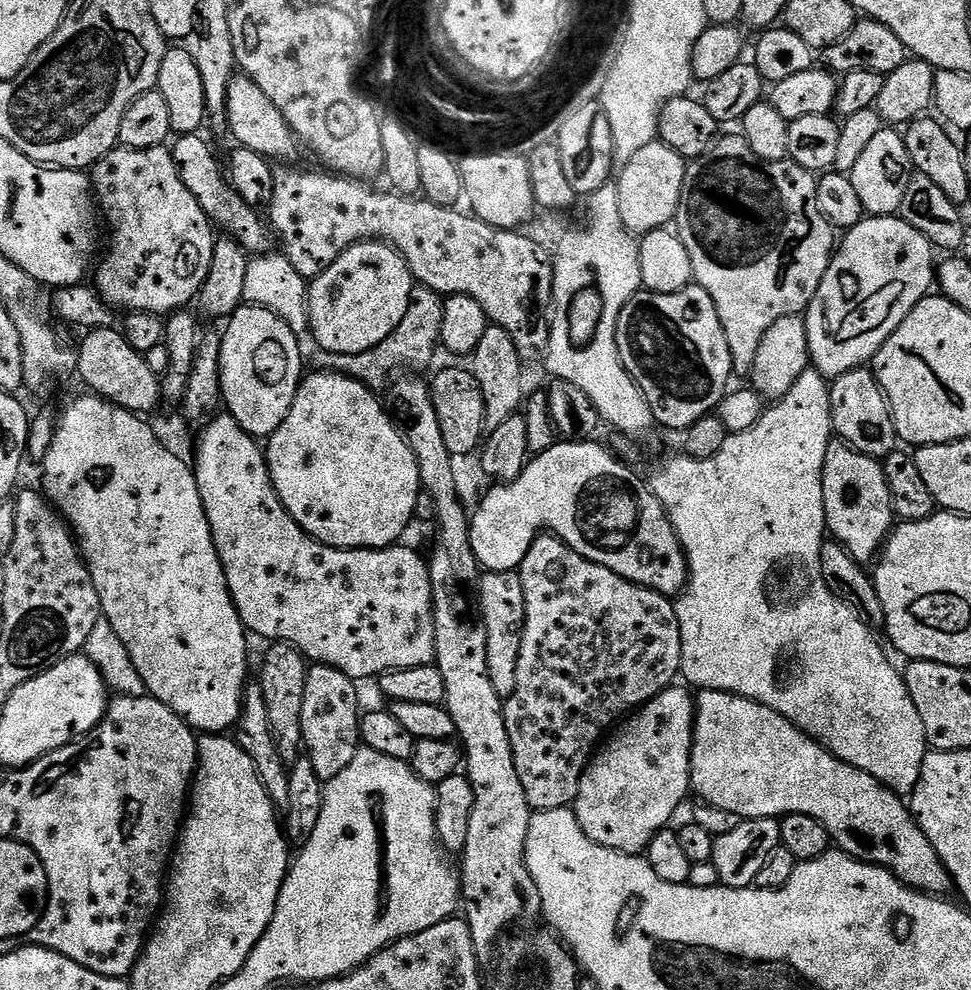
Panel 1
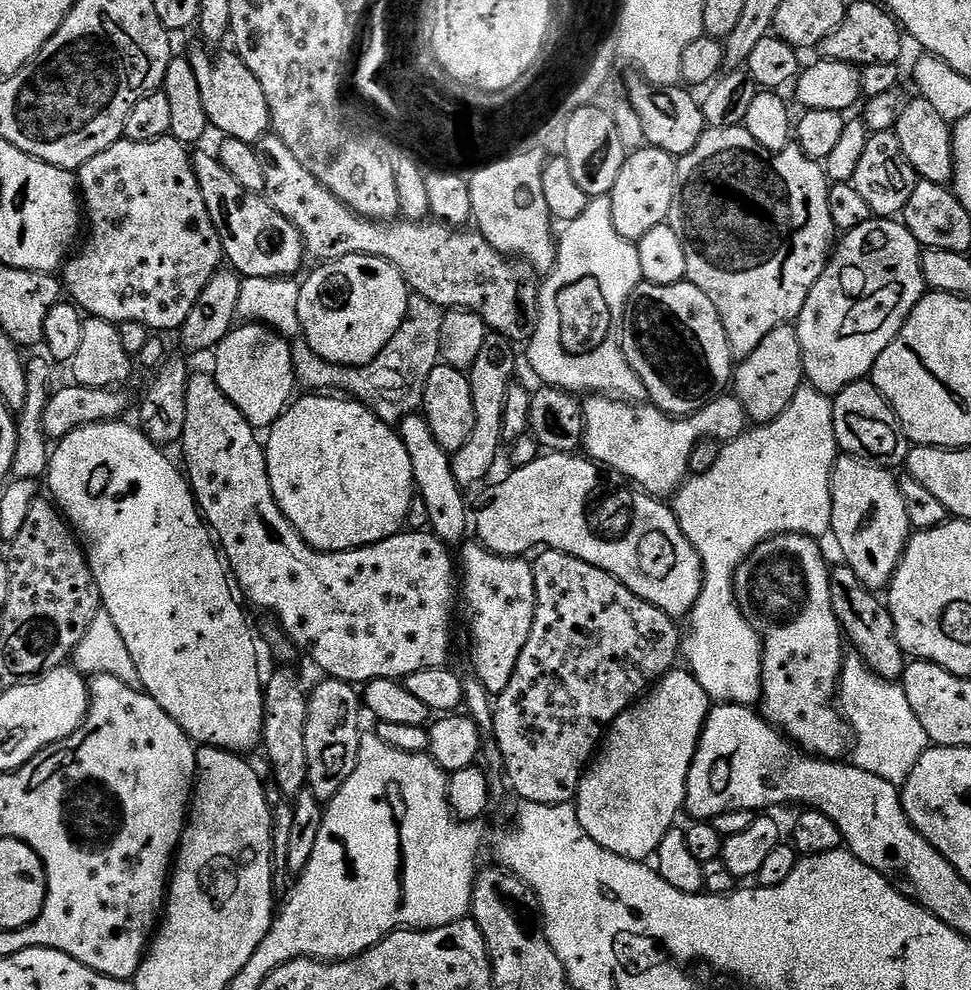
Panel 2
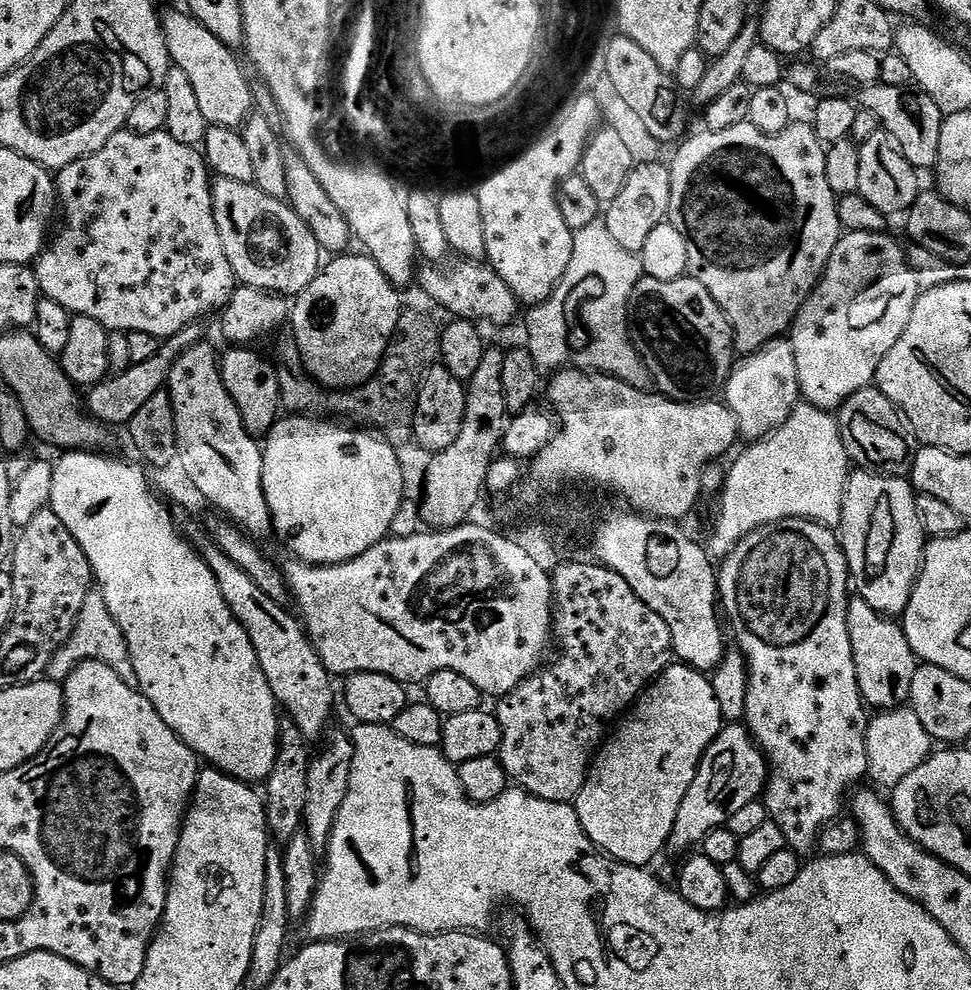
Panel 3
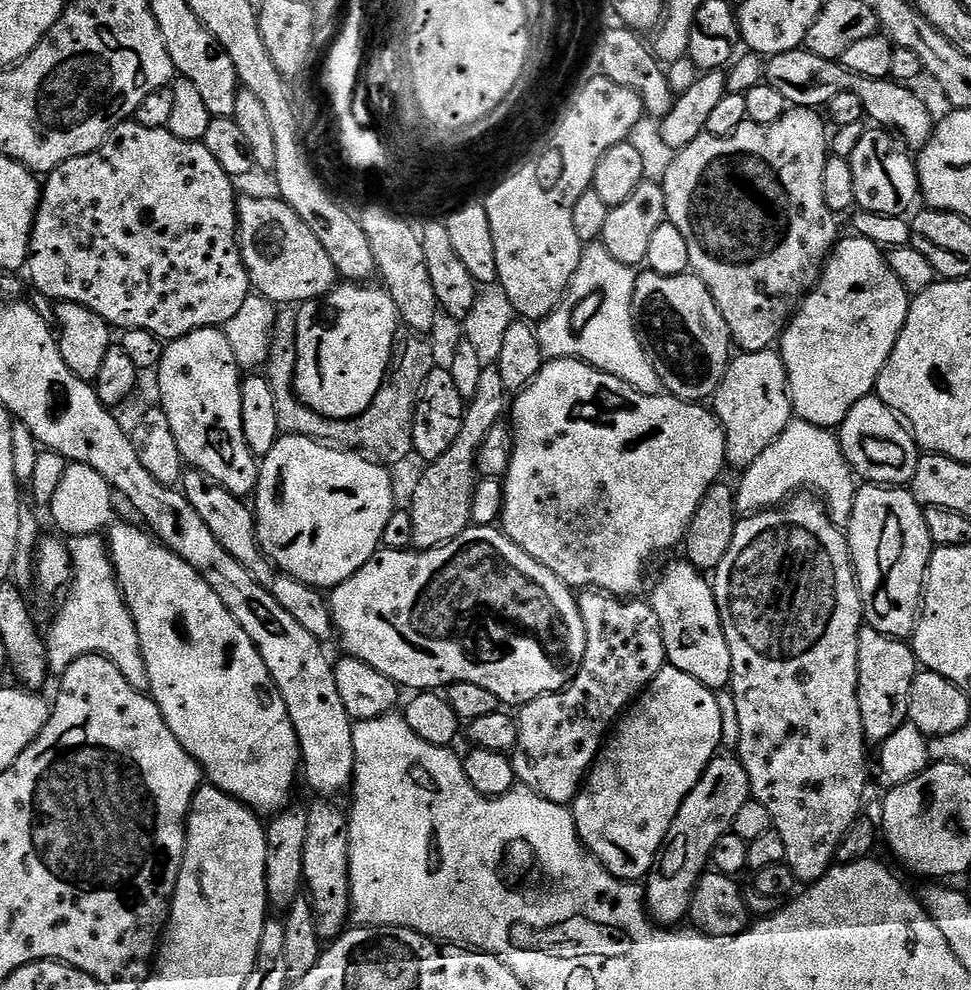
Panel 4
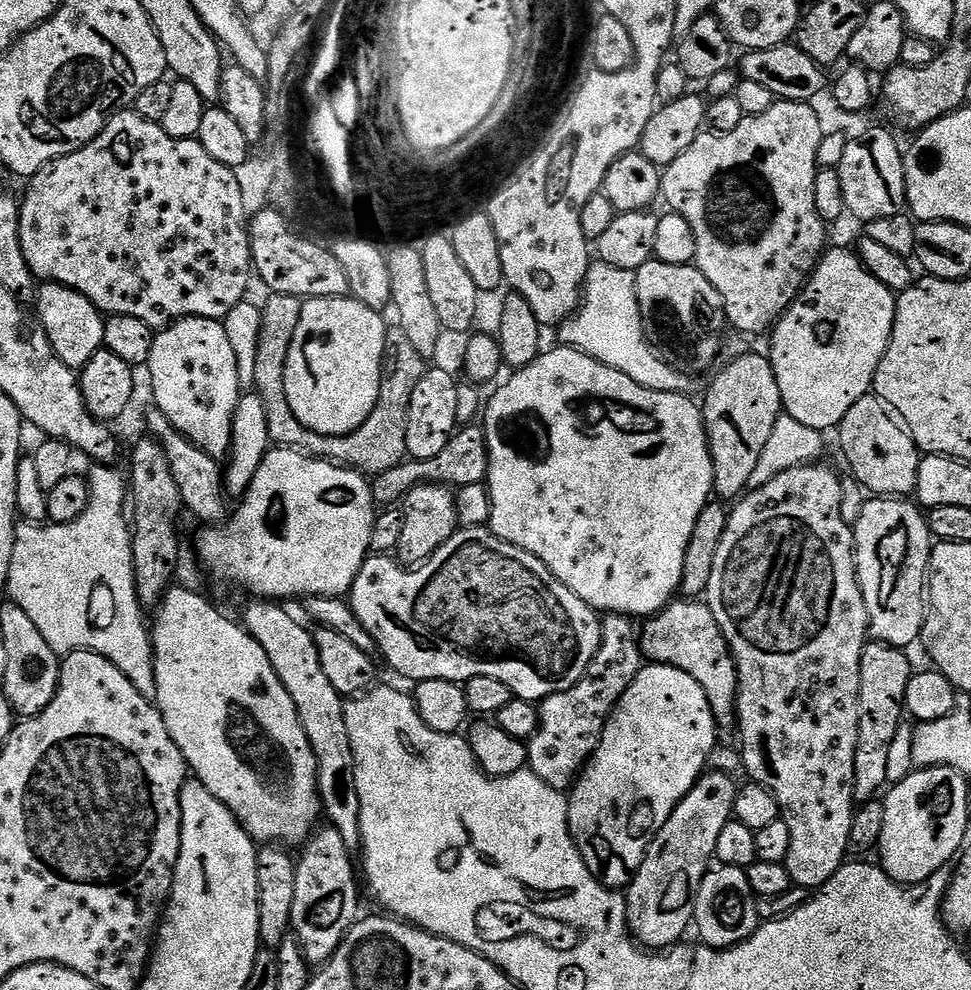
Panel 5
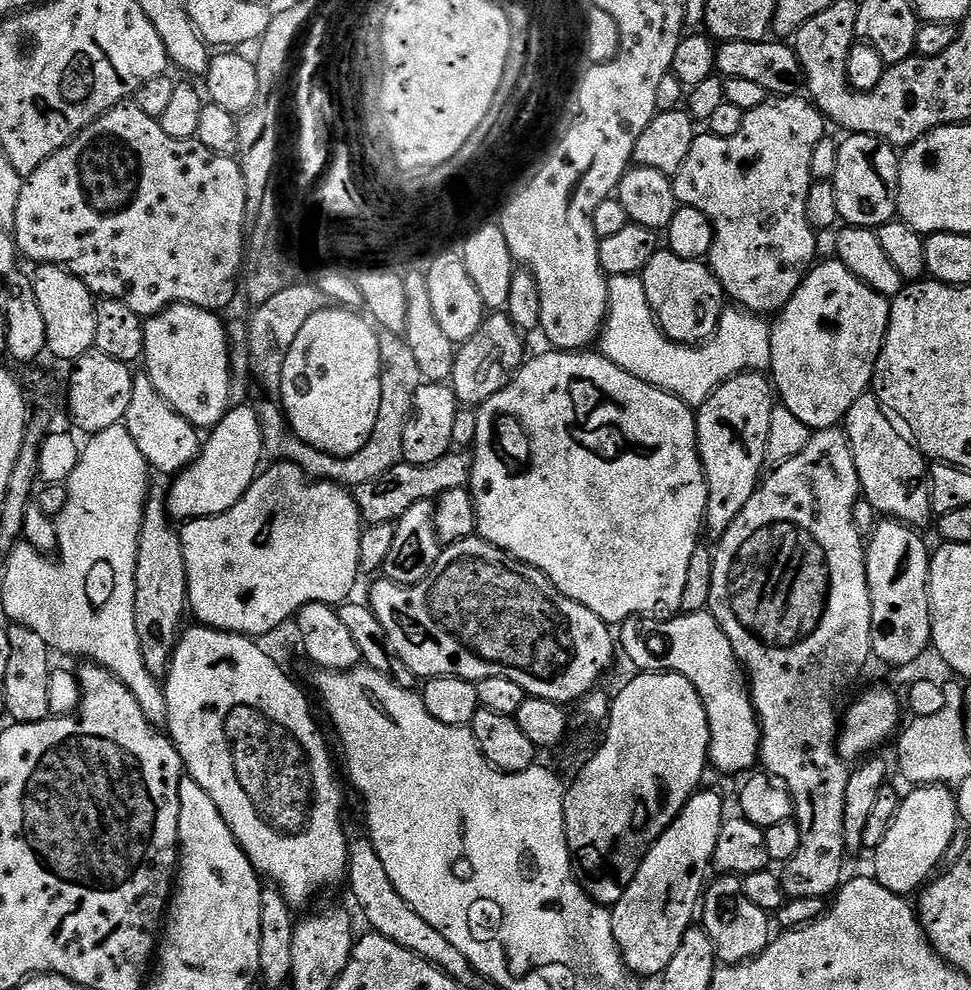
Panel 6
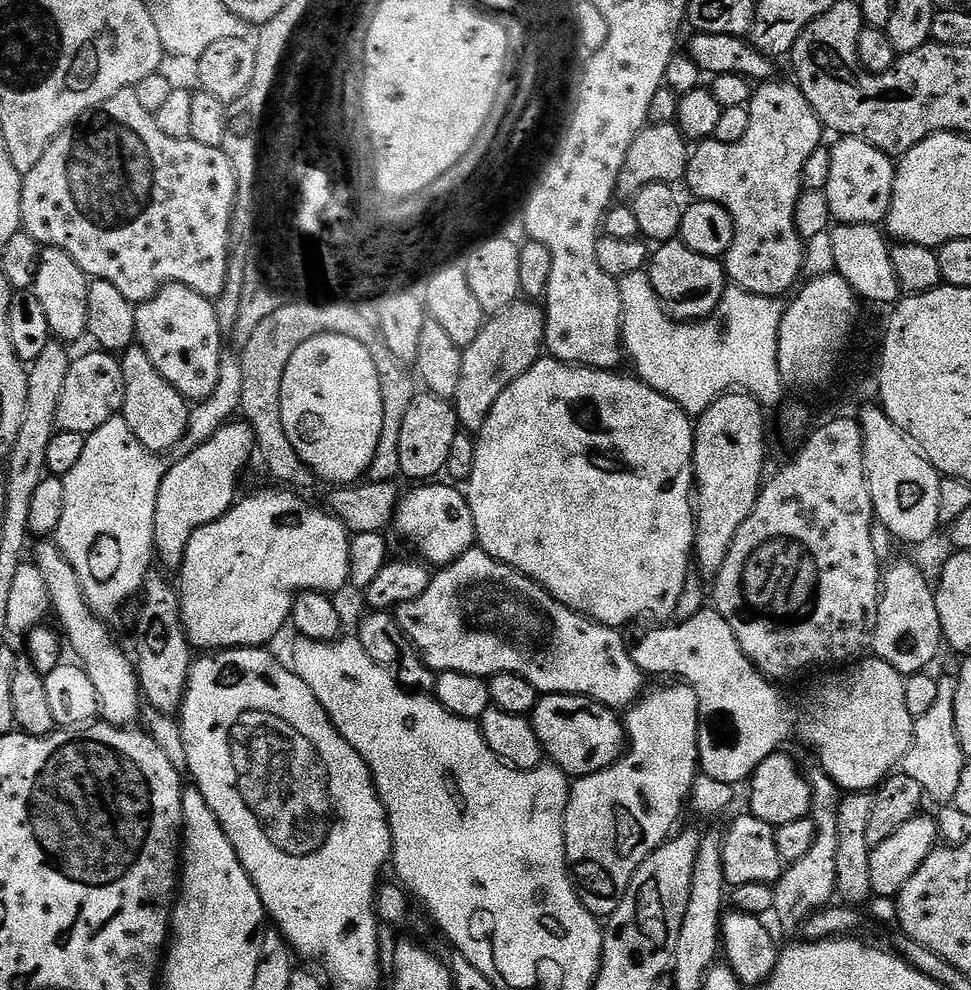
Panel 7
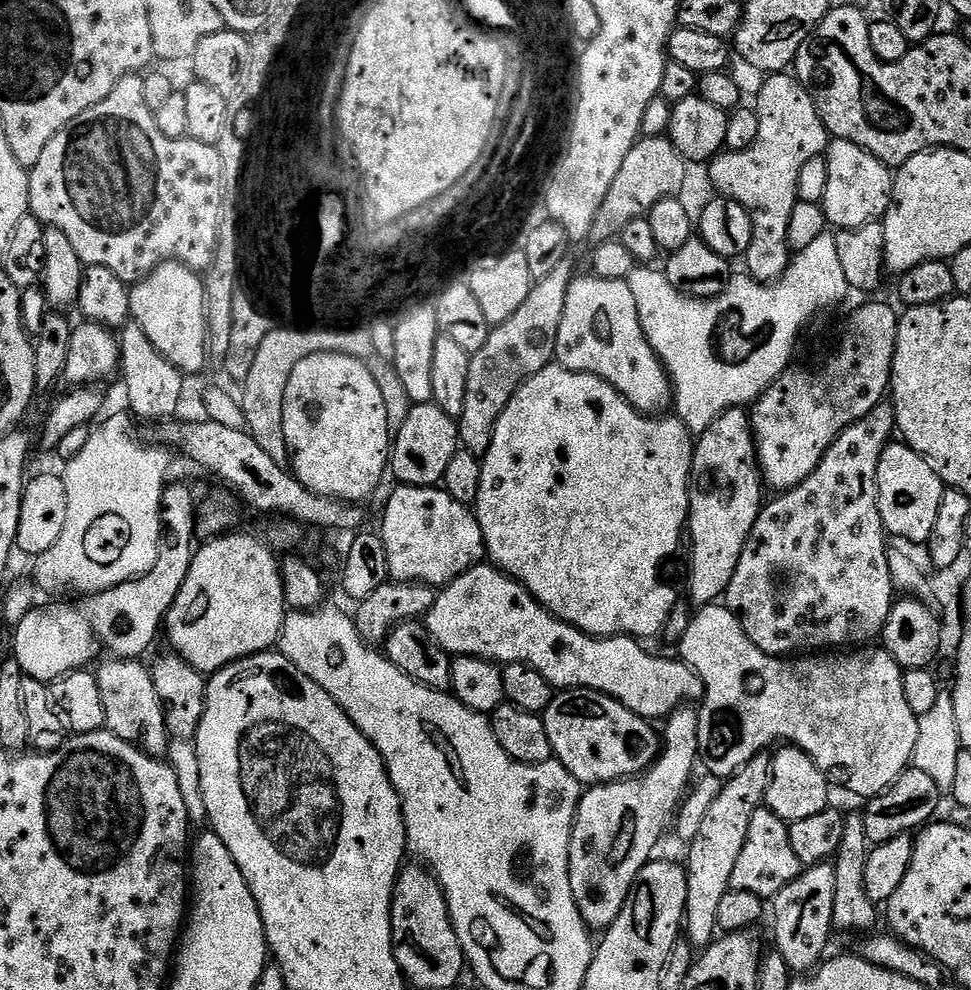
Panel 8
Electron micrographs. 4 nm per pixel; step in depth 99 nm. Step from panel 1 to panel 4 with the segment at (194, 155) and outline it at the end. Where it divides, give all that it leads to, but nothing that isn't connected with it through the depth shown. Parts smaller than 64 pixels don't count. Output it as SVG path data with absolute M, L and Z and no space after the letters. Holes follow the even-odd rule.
M243 197L236 206L236 242L249 285L277 306L303 306L308 300L319 300L338 283L325 244L314 238L310 226L285 200Z

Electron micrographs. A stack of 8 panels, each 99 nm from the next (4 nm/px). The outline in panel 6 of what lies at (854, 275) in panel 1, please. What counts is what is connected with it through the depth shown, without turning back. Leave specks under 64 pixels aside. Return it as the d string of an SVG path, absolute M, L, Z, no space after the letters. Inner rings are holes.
M835 258L817 263L805 276L802 286L790 298L785 308L781 308L771 325L772 337L768 356L772 360L770 380L775 395L782 403L783 411L794 414L810 430L835 428L847 416L850 406L862 398L872 387L872 375L884 345L892 309L889 297L878 294L866 286L842 262Z

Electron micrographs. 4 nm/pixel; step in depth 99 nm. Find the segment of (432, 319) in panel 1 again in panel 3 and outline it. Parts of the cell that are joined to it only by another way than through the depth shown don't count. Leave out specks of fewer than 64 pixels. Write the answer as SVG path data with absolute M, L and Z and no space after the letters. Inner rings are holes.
M401 311L396 335L389 343L384 363L365 384L351 390L329 390L312 379L302 362L296 337L291 334L281 335L280 345L276 348L276 356L274 355L276 373L280 379L281 405L289 413L298 416L314 416L318 420L339 418L341 421L363 426L379 434L393 448L403 449L403 444L411 445L414 440L414 414L420 397L420 385L424 383L428 369L437 363L441 331L441 325L436 325L430 317L423 316L420 312Z

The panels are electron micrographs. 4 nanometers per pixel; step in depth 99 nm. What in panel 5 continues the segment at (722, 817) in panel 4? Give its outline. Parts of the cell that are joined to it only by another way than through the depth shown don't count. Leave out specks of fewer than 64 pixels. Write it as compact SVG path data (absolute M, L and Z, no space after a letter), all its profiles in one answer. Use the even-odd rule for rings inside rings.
M709 771L701 776L649 846L642 866L626 889L628 931L637 945L668 950L679 945L684 931L693 927L696 895L716 855L718 834L736 810L736 783L721 772Z

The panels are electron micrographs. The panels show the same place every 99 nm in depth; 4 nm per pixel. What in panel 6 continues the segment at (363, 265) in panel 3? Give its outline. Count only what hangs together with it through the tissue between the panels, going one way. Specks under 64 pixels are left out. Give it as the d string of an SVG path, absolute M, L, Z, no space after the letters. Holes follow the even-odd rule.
M326 306L318 314L310 314L306 326L302 326L298 338L294 338L290 354L286 354L278 381L280 400L284 403L280 404L292 433L302 438L302 442L314 446L314 450L329 456L343 458L358 454L366 442L370 442L370 434L374 434L378 410L382 406L380 336L377 329L361 316L339 306Z

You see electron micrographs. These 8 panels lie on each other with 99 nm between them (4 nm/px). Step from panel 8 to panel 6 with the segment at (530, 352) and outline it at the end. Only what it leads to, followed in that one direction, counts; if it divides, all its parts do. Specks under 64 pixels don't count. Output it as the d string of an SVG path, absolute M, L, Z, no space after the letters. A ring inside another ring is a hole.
M492 314L485 319L484 325L478 330L478 334L474 334L474 338L457 347L450 386L456 392L457 401L461 405L484 404L511 382L526 359L524 344L520 339L520 329L513 326L507 315Z

